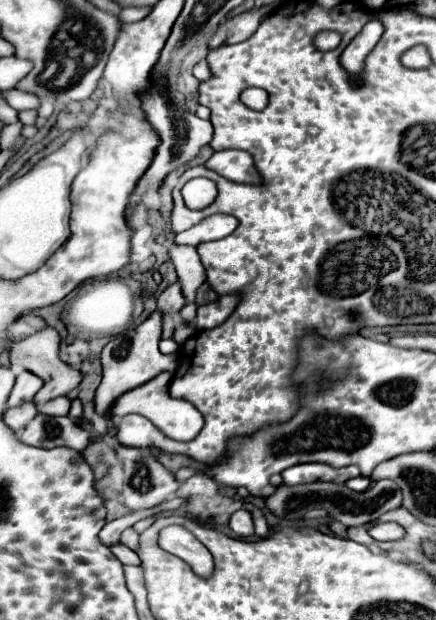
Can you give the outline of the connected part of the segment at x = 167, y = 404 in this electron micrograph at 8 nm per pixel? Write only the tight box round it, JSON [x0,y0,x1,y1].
[108,372,204,442]

